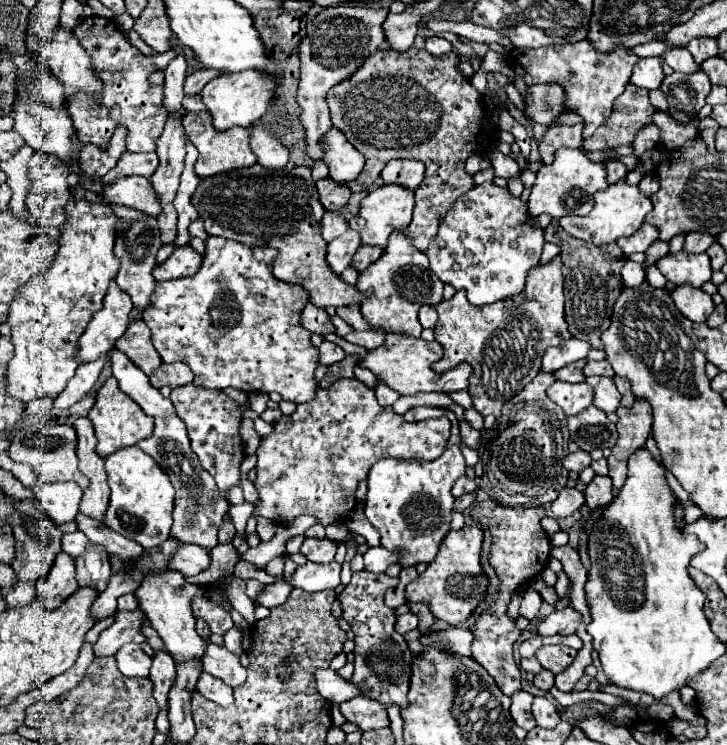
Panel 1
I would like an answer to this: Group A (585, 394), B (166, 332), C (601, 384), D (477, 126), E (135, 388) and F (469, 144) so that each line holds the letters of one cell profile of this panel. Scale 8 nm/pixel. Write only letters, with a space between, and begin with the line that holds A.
A
B
C
D F
E

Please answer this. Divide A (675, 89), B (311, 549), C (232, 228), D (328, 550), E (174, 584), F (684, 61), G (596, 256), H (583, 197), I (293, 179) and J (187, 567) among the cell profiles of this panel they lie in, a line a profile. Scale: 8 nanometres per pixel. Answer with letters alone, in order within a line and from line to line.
A
B D
C I
E
F
G
H
J

